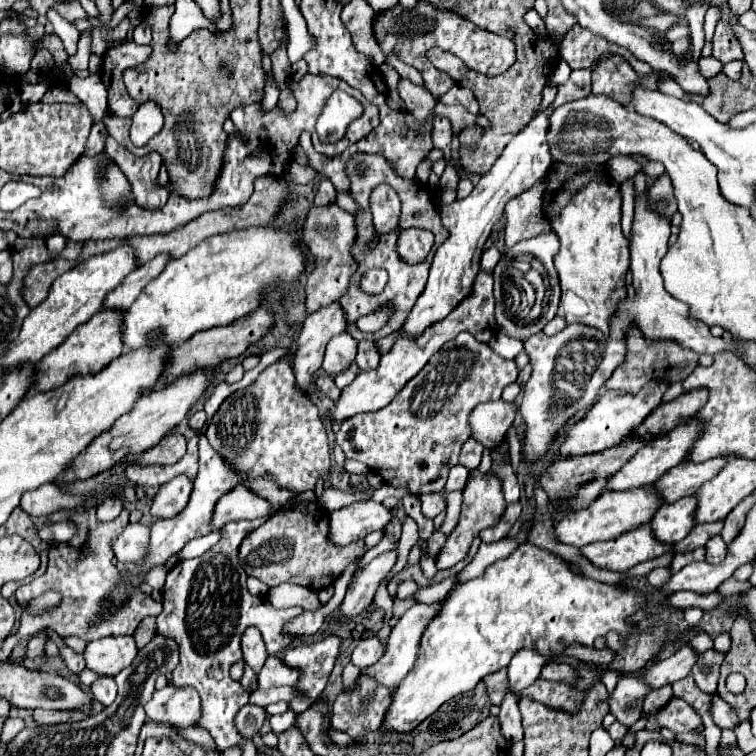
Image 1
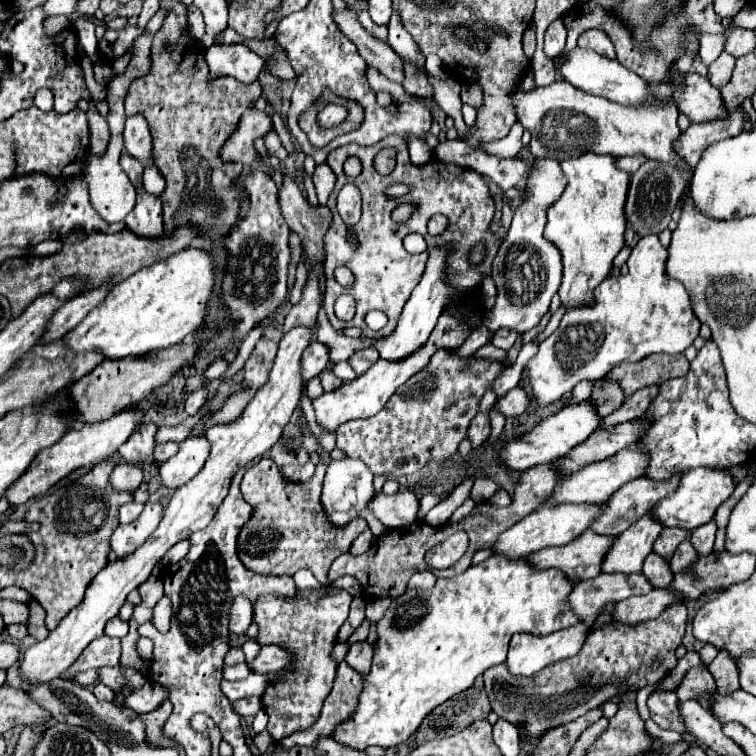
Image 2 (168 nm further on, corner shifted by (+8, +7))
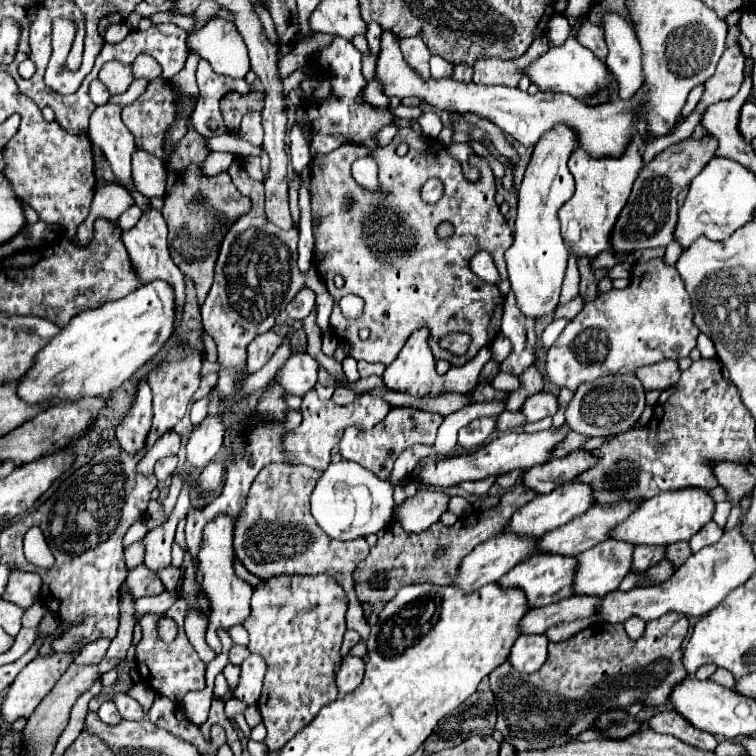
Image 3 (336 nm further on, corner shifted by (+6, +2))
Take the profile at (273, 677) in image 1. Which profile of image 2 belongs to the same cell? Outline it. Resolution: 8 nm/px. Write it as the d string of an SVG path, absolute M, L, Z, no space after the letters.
M247 639L247 641L243 641L243 651L245 651L245 661L247 663L251 663L257 655L259 655L259 649L261 649L261 645L257 643L257 641L253 641L253 639Z

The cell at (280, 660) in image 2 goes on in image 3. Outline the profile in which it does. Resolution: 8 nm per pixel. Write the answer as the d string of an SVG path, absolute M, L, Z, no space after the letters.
M251 654L241 664L241 678L237 688L233 690L233 696L245 704L257 704L257 698L261 696L263 676L265 676L265 660L257 654Z

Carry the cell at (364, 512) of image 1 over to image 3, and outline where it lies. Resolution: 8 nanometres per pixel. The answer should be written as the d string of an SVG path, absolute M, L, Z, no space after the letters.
M419 490L413 498L405 500L405 504L397 508L395 518L401 518L401 524L409 532L423 532L439 522L441 514L447 510L447 504L449 494L439 490Z

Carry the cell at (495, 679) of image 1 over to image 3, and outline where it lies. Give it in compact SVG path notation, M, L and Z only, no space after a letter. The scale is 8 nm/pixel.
M665 614L657 620L651 620L639 640L631 640L623 628L623 624L605 624L597 622L579 634L575 638L569 638L565 642L549 642L549 656L545 664L533 672L523 674L517 672L507 660L497 666L489 678L491 678L491 690L497 698L497 730L503 734L503 738L515 746L517 750L541 750L557 744L565 744L569 736L577 736L593 724L593 718L599 714L611 710L611 708L627 708L635 702L641 702L645 706L661 706L667 704L667 696L671 694L671 688L685 678L685 668L681 666L681 644L687 636L689 624L685 614Z

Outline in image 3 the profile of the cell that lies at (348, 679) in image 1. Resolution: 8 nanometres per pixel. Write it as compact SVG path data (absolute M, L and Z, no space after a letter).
M269 464L265 466L247 496L237 524L235 524L235 550L241 564L257 578L269 578L273 574L329 574L345 590L349 598L347 628L357 630L365 640L369 636L369 624L365 622L361 602L353 590L353 570L369 554L365 538L349 542L329 538L309 510L309 494L317 484L321 472L309 466Z

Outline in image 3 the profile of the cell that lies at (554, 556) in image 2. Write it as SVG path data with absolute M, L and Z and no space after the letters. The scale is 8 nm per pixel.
M533 554L531 558L519 562L501 580L501 588L519 588L527 596L529 608L541 608L563 598L569 598L569 582L573 582L573 558L557 558L557 554Z

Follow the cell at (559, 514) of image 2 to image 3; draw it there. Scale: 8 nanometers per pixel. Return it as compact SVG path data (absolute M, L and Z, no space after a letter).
M509 532L489 538L487 542L479 544L471 554L467 554L461 560L459 572L457 572L457 578L455 578L455 586L461 588L465 594L471 594L485 584L497 582L497 578L501 578L501 574L507 574L517 562L523 562L525 558L529 558L535 552L533 546L535 546L535 540L517 538L515 534L509 534Z

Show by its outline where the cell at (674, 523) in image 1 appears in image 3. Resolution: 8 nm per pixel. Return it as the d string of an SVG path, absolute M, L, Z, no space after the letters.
M605 540L587 552L577 554L573 594L605 596L609 590L617 590L619 582L629 572L633 548L635 546L629 546L629 542Z

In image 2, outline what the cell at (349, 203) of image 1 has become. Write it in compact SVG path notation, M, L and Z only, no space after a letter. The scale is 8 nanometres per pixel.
M327 163L317 165L317 169L315 169L315 173L313 173L313 183L315 183L317 197L319 197L319 203L321 203L321 205L327 203L327 199L329 199L333 187L335 187L335 181L337 181L337 179L335 179L335 173L333 173L333 169L331 169Z

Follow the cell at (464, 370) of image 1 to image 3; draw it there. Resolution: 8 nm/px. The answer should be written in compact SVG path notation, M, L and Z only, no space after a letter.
M391 408L389 414L371 430L357 430L357 428L345 430L345 434L339 442L339 454L345 460L365 466L365 470L373 472L381 480L387 480L393 470L393 462L405 448L413 446L415 442L433 446L435 434L437 434L437 428L441 426L441 422L443 422L441 414L431 414L431 412L413 410L413 408Z

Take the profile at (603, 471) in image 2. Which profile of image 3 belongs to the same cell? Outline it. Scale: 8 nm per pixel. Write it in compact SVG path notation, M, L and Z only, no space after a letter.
M567 482L559 488L555 488L553 492L545 494L545 496L535 496L531 502L527 502L521 510L517 510L509 524L505 526L505 532L513 532L521 538L541 538L541 534L555 530L557 526L563 526L565 522L573 520L577 514L583 514L589 506L593 506L593 490L589 490L589 486L581 484L581 482Z

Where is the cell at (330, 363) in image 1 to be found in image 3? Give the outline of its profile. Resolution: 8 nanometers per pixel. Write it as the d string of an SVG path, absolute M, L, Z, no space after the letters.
M291 354L271 382L289 394L303 396L317 384L317 368L319 364L309 354Z

